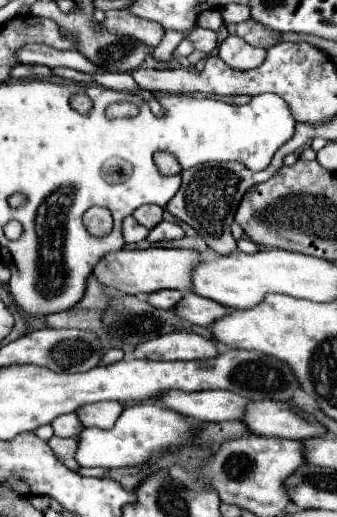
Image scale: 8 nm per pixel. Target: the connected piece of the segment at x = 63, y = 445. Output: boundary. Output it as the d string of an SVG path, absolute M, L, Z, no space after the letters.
M51 437L49 439L49 447L53 449L53 453L55 453L55 457L63 463L63 465L67 465L69 469L77 469L79 465L77 465L77 461L75 461L75 449L77 449L77 439L63 439L63 437Z

